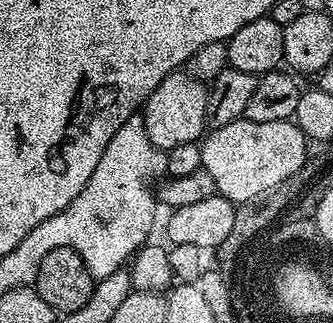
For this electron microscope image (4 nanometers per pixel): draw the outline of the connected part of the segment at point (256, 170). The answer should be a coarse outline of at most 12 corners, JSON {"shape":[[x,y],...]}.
{"shape":[[241,118],[203,137],[200,166],[237,206],[298,172],[292,120]]}

